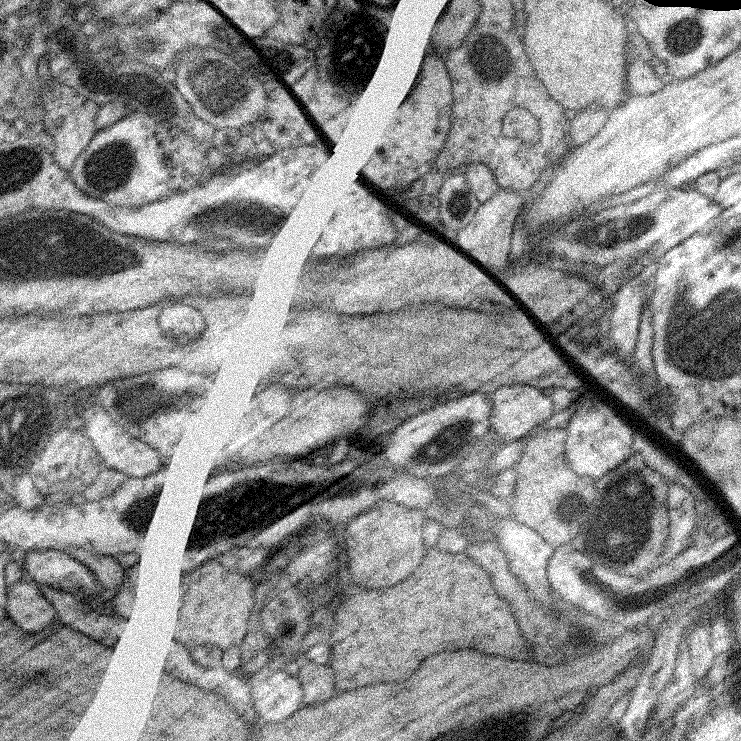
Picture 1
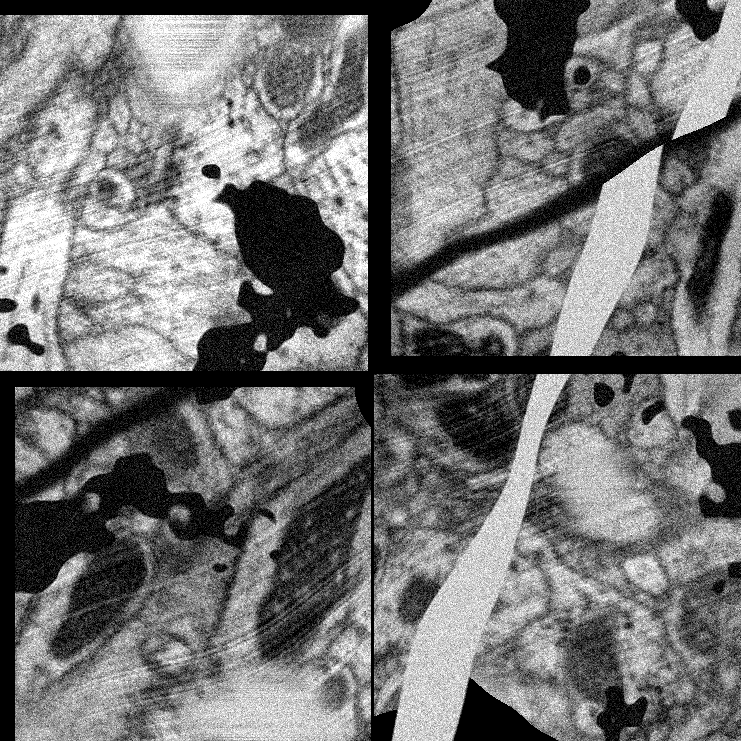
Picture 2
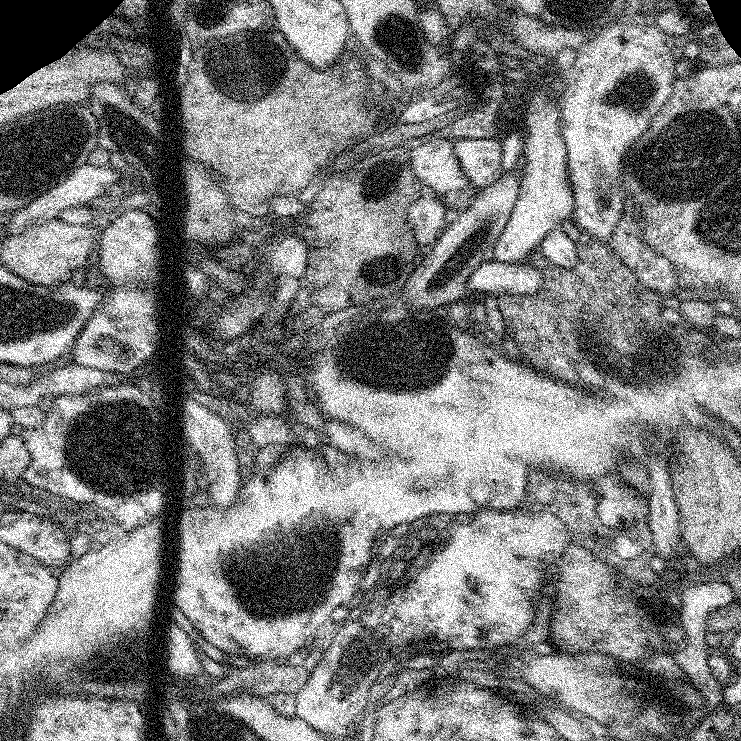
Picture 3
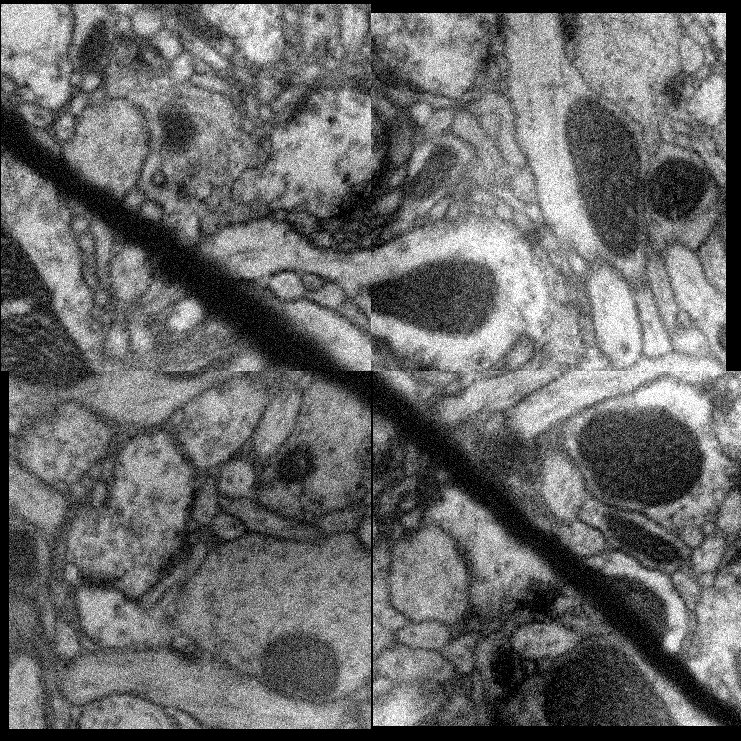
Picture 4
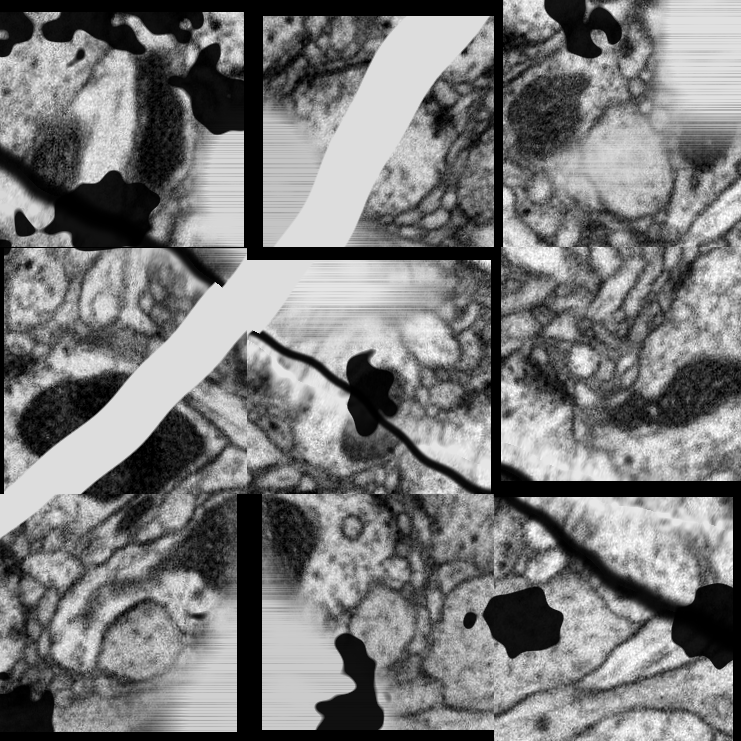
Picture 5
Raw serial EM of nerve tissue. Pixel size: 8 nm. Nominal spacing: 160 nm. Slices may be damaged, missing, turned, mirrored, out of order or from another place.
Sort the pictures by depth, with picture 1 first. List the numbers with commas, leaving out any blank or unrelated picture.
1, 2, 3, 4, 5

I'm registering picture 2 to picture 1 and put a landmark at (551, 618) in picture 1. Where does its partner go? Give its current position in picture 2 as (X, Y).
(454, 302)

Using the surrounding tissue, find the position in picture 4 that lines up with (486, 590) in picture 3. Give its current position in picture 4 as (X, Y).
(324, 138)

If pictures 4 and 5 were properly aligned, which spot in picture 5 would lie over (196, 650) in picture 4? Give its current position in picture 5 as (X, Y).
(590, 678)

